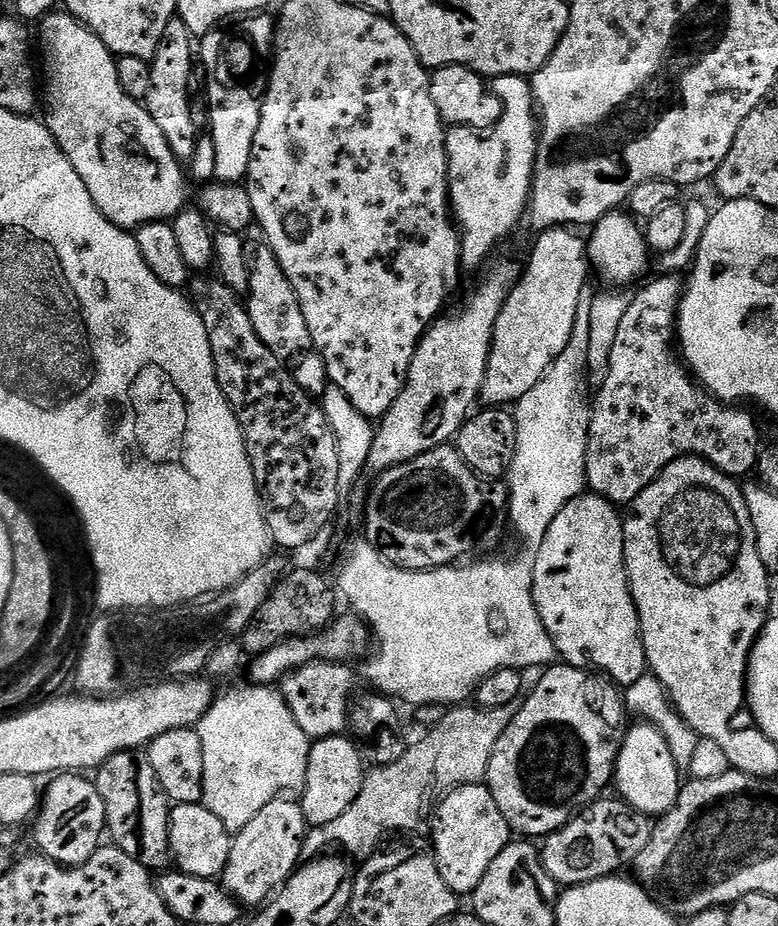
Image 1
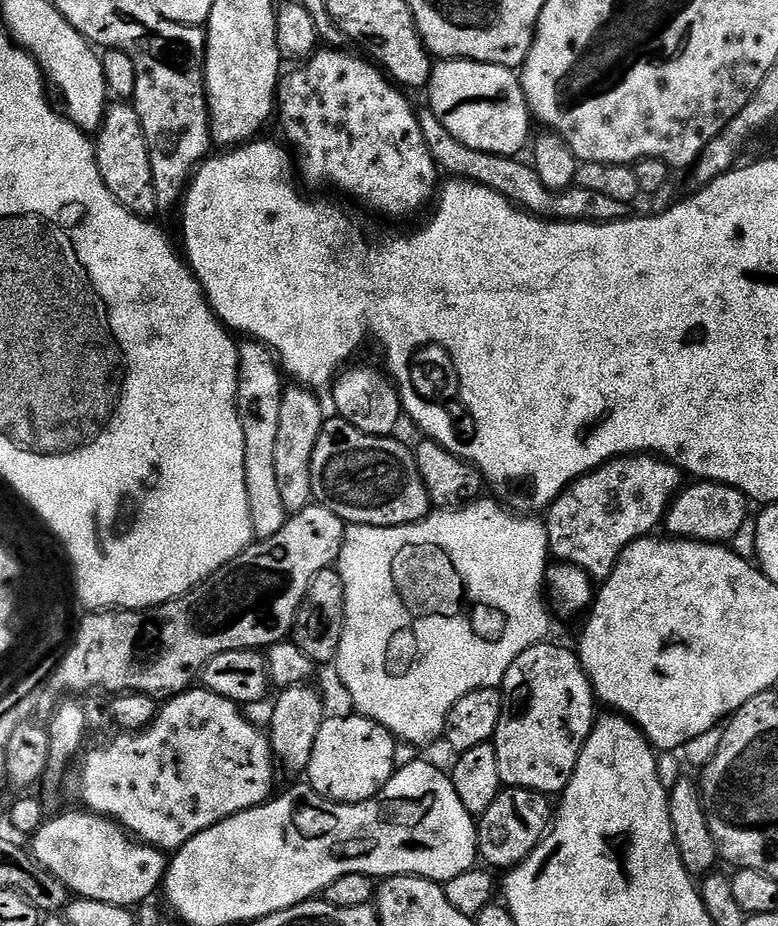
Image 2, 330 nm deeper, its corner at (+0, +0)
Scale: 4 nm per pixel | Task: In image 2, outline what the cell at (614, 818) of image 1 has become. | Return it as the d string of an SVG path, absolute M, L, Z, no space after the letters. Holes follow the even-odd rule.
M505 787L501 790L490 810L486 810L478 820L479 859L503 870L511 870L521 864L548 834L554 819L554 808L548 805L548 800L545 793L525 788Z

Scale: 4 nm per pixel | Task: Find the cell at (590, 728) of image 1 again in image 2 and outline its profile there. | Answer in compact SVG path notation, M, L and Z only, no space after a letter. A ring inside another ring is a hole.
M556 644L530 646L506 670L502 718L494 737L501 785L545 794L563 793L597 719L598 701L577 653Z

